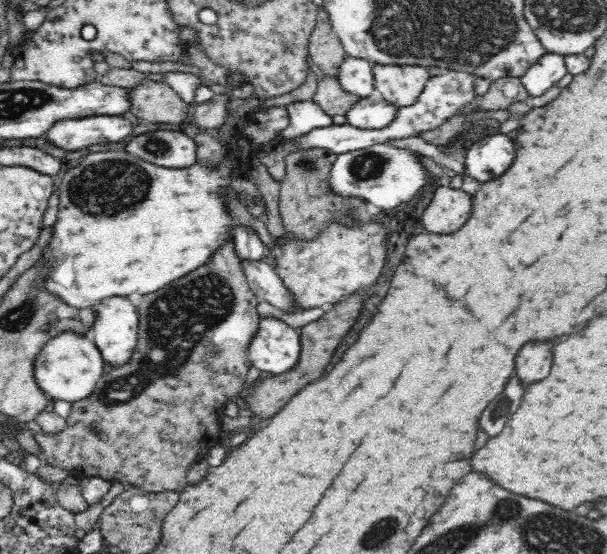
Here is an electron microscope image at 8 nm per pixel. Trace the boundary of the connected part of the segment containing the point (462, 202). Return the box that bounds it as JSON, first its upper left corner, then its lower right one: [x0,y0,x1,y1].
[422,184,472,234]

